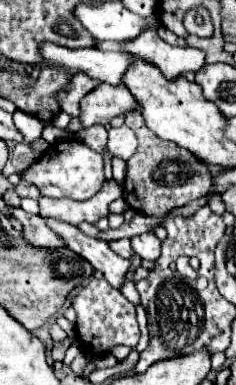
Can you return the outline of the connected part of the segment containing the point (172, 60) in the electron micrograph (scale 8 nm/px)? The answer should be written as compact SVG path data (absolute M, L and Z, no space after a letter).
M144 30L144 34L132 42L98 41L98 49L134 54L160 68L168 80L184 76L186 72L198 72L204 66L202 50L190 46L170 46L156 30Z

